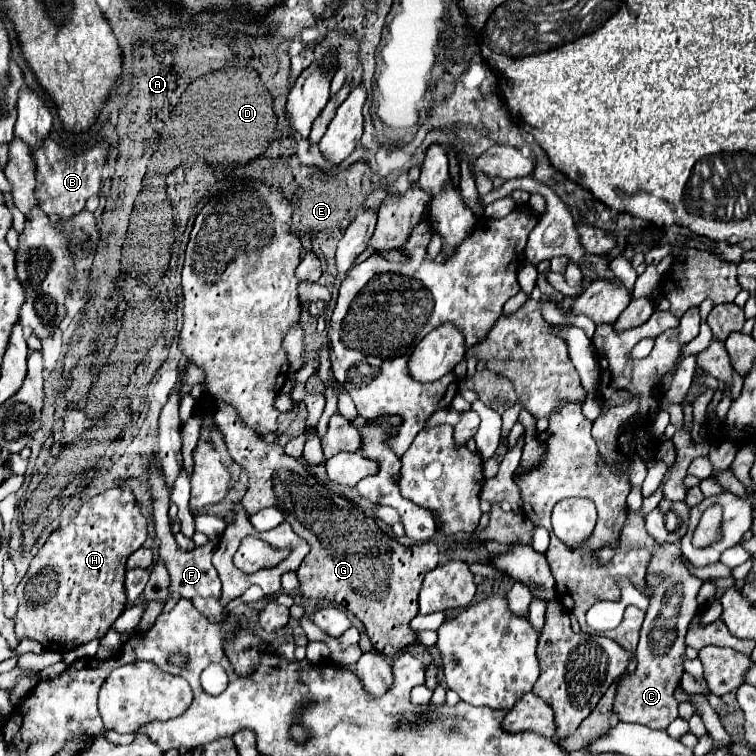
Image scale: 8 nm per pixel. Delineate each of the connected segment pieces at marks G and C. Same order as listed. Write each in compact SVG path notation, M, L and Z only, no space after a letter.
M215 403L211 417L221 431L233 461L249 471L249 487L241 499L247 513L253 515L275 505L293 531L309 541L311 551L295 571L301 599L329 599L345 605L361 619L373 647L385 657L393 657L405 645L415 643L415 633L409 629L409 621L417 615L421 581L439 563L437 545L401 545L385 535L373 517L365 515L351 501L331 493L307 473L299 459L289 457L281 445L265 441L265 437L245 425L231 405Z
M655 543L655 553L647 567L647 585L653 593L637 645L637 671L621 677L615 697L615 713L619 721L625 723L667 729L667 725L677 717L679 701L675 699L673 689L683 673L681 655L685 653L685 633L699 611L695 597L703 581L689 573L679 543Z

